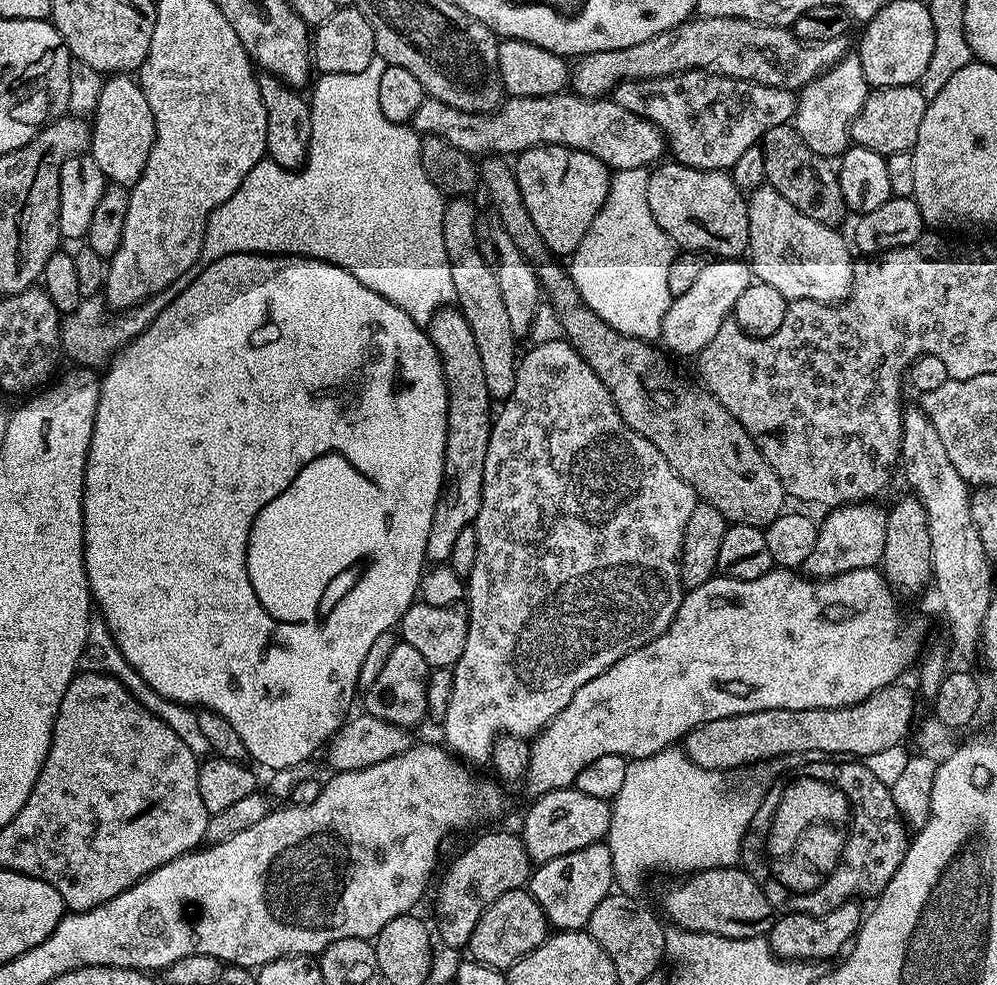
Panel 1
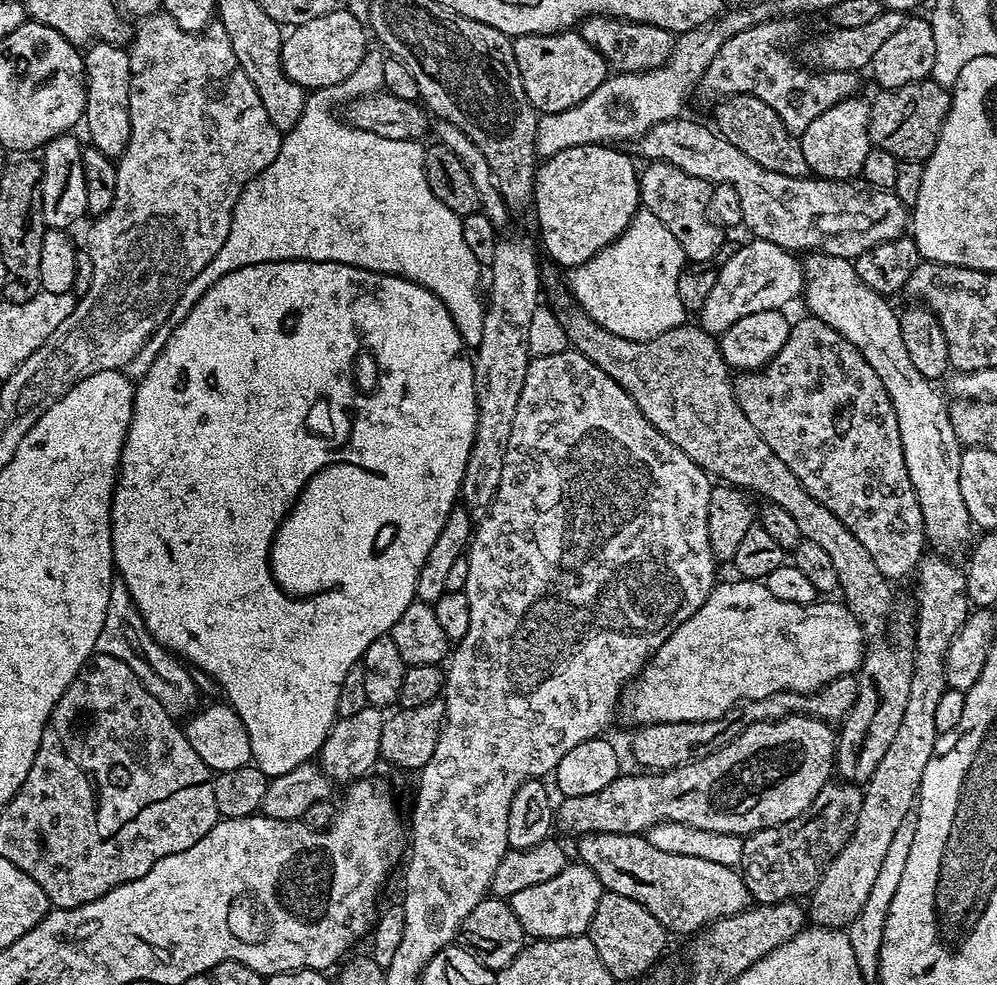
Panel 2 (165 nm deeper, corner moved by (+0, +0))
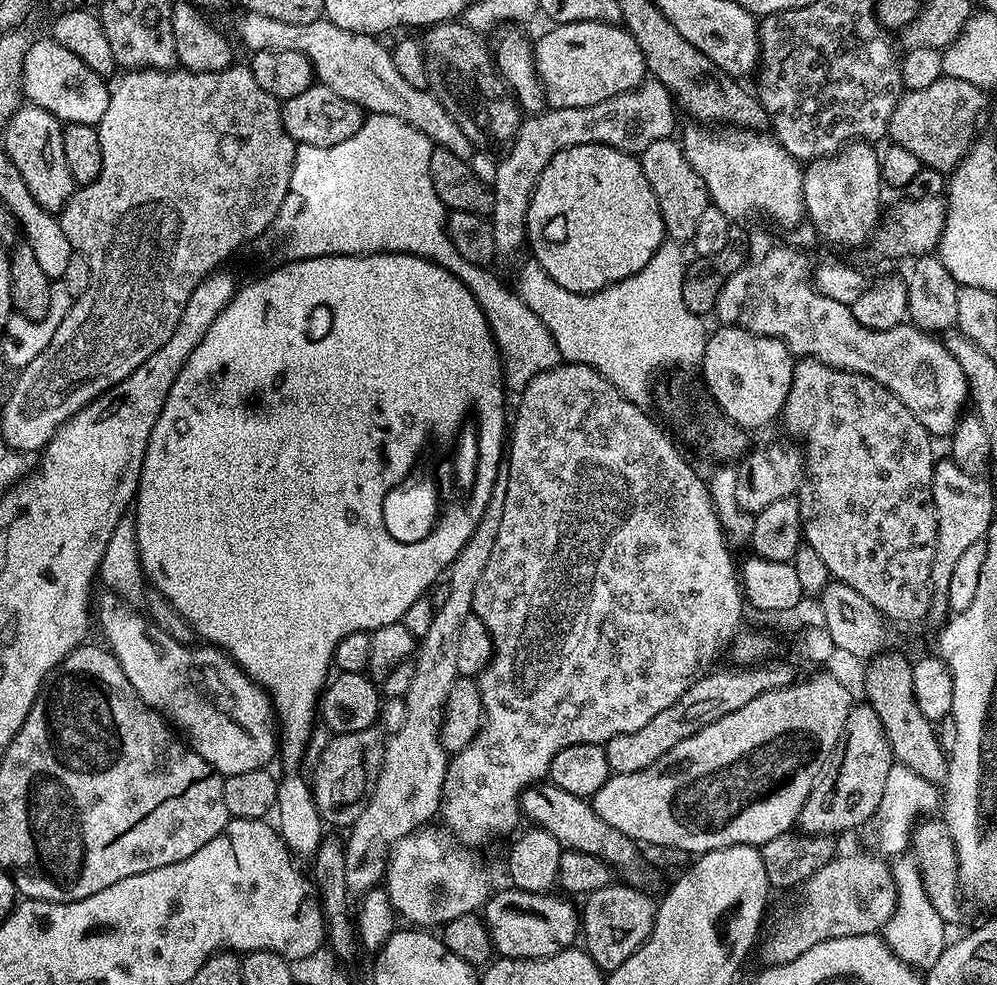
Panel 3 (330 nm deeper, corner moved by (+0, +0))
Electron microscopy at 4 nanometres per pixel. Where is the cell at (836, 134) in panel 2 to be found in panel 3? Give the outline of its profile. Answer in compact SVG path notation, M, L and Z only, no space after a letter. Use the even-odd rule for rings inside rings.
M853 142L841 148L833 156L823 156L811 161L803 169L804 181L802 194L804 195L804 211L807 223L816 230L816 235L821 241L833 244L836 248L856 248L860 243L867 241L878 226L881 219L880 212L880 167L876 157L877 149L868 142Z

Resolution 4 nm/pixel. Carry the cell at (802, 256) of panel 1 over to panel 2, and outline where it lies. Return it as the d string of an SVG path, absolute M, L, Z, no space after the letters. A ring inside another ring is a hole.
M813 252L803 257L802 267L802 300L808 303L807 311L849 340L862 354L862 358L870 362L882 386L886 386L886 394L898 418L906 474L910 474L910 482L922 510L927 543L945 553L962 547L964 543L967 545L973 539L974 525L970 514L966 514L966 502L962 502L962 486L958 486L962 445L951 424L950 404L945 393L941 389L940 393L933 381L922 378L914 362L910 362L910 354L902 342L902 326L897 309L888 305L891 304L889 297L870 290L870 286L858 278L853 261Z

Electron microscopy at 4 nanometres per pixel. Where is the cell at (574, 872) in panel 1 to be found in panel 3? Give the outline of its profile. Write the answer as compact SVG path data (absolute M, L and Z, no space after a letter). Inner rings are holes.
M511 886L505 888L505 892L497 896L496 893L489 895L488 903L482 909L482 919L488 927L493 949L501 957L510 960L546 958L577 943L582 920L571 899L546 892L524 892Z

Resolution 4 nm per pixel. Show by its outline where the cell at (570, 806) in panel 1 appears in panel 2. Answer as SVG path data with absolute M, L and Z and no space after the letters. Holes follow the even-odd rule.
M787 716L781 720L758 722L746 730L742 730L742 734L738 734L738 738L734 738L726 746L722 746L722 750L718 750L701 760L690 762L686 766L671 768L669 772L660 772L659 774L640 774L644 776L628 776L628 774L622 774L614 782L610 782L610 786L605 786L603 790L598 790L598 794L563 797L555 805L554 820L558 825L559 831L561 828L564 832L573 832L573 837L576 838L590 834L602 834L603 832L606 834L630 834L631 836L635 836L637 834L647 833L648 829L653 828L654 825L665 824L668 820L675 824L685 824L691 828L706 830L714 834L726 834L727 836L743 838L763 828L773 828L782 822L790 822L794 818L798 818L798 814L802 814L802 810L806 810L806 806L810 806L810 802L814 802L814 798L818 798L818 794L833 779L837 743L838 736L834 731L833 725L819 720L816 716Z

